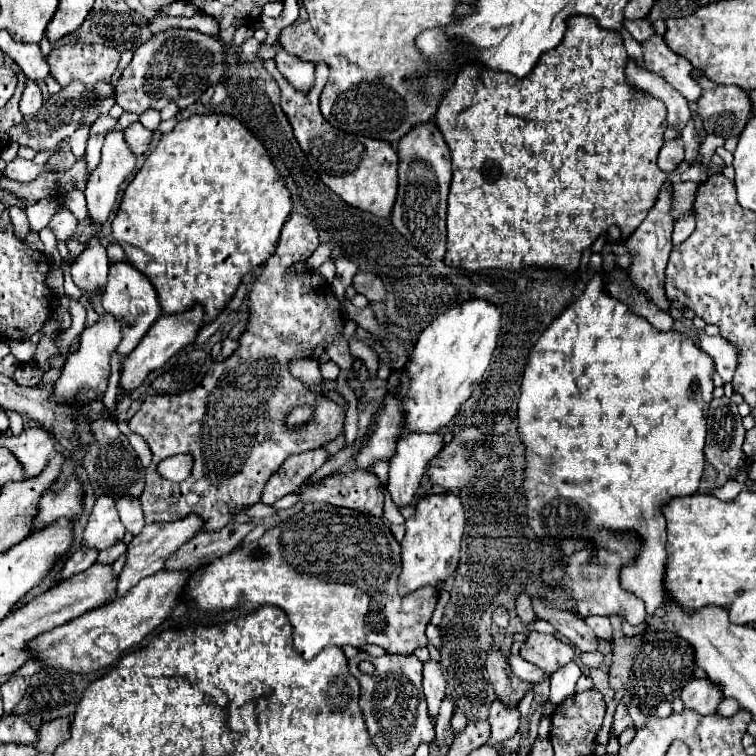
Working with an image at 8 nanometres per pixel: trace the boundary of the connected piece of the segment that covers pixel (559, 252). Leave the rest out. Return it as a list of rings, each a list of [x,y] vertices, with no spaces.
[[[575,15],[569,19],[569,29],[559,47],[541,55],[535,69],[527,77],[517,79],[513,75],[489,69],[479,71],[477,67],[471,65],[467,65],[455,77],[455,83],[449,87],[435,115],[435,125],[441,131],[445,143],[449,145],[453,157],[453,183],[449,191],[449,211],[447,211],[447,255],[443,259],[445,265],[461,267],[465,271],[481,271],[481,269],[521,271],[525,267],[553,267],[571,273],[577,269],[581,253],[587,247],[591,247],[593,241],[599,235],[603,235],[611,225],[617,225],[621,229],[621,239],[627,239],[639,227],[639,223],[647,217],[647,211],[657,201],[659,189],[667,177],[667,173],[663,173],[657,167],[657,153],[663,145],[663,133],[667,129],[667,111],[659,99],[645,97],[641,91],[627,85],[625,65],[627,65],[627,51],[623,47],[621,35],[615,31],[601,29],[593,17]]]

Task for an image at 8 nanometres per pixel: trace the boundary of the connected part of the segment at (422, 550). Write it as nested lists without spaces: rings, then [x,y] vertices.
[[[429,495],[417,503],[417,513],[405,521],[407,533],[401,541],[401,575],[397,581],[399,595],[409,595],[419,587],[437,587],[449,579],[459,563],[461,535],[465,529],[465,511],[461,499],[447,495]]]

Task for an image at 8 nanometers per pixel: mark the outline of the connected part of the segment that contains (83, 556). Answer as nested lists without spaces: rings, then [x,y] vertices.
[[[83,547],[77,549],[77,551],[67,559],[67,563],[63,565],[63,569],[57,573],[55,583],[65,581],[65,579],[69,579],[69,577],[73,577],[73,575],[77,575],[77,573],[83,573],[85,569],[89,569],[89,567],[95,563],[97,555],[99,555],[99,551],[95,551],[95,549],[83,549]]]

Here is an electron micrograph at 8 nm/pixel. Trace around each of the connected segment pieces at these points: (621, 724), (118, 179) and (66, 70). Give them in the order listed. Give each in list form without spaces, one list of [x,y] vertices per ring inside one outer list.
[[[619,703],[619,705],[617,705],[617,711],[615,711],[615,717],[613,717],[613,735],[619,737],[629,725],[633,725],[633,721],[631,721],[629,713],[625,711],[623,703]]]
[[[109,131],[105,135],[105,145],[103,145],[103,157],[99,167],[91,173],[87,179],[87,211],[91,217],[91,223],[103,227],[107,221],[121,183],[127,179],[127,175],[135,167],[135,155],[131,155],[123,131]]]
[[[63,45],[51,49],[47,63],[61,87],[79,79],[87,85],[109,81],[119,63],[119,53],[107,45]]]

